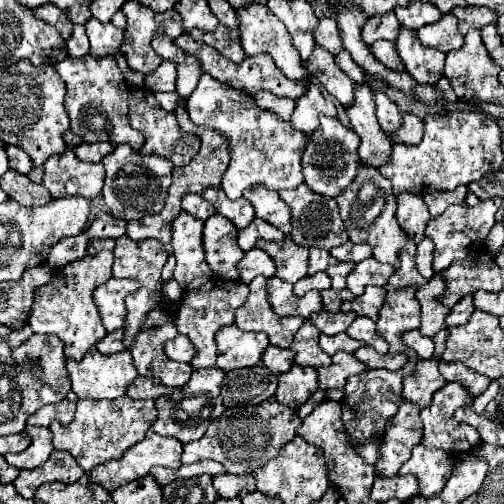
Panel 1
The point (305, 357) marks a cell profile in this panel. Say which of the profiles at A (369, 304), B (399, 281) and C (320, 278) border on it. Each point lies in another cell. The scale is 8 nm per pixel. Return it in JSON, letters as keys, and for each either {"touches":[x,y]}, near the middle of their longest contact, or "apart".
{"A":"apart","B":"apart","C":"apart"}

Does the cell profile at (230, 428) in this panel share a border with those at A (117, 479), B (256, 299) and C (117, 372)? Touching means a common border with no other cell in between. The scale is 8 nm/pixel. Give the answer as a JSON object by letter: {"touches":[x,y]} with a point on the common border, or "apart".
{"A":{"touches":[182,454]},"B":"apart","C":"apart"}

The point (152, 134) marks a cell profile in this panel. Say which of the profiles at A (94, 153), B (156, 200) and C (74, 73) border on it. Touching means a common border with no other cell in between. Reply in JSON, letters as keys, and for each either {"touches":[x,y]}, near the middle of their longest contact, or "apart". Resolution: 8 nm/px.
{"A":"apart","B":{"touches":[159,156]},"C":{"touches":[130,122]}}

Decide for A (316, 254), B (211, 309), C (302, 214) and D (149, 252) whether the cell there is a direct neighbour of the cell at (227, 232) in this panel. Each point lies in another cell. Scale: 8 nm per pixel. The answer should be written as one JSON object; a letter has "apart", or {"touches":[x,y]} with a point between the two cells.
{"A":"apart","B":{"touches":[226,278]},"C":"apart","D":"apart"}

